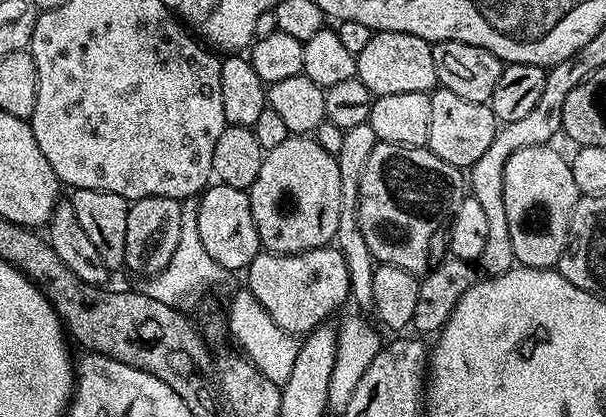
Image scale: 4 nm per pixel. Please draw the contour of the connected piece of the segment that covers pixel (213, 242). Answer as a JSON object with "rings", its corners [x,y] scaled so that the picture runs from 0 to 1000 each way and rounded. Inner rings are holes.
{"rings":[[[365,441],[342,444],[327,482],[330,578],[356,633],[375,652],[404,650],[429,604],[426,549],[416,528],[413,470],[408,458]]]}

